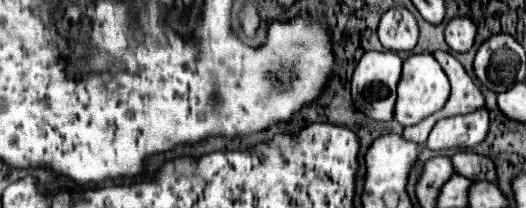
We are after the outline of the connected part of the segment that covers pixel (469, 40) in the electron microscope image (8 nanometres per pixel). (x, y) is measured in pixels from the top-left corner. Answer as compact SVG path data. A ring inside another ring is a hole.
M453 18L445 28L445 42L455 52L467 52L475 40L475 24L469 18Z

